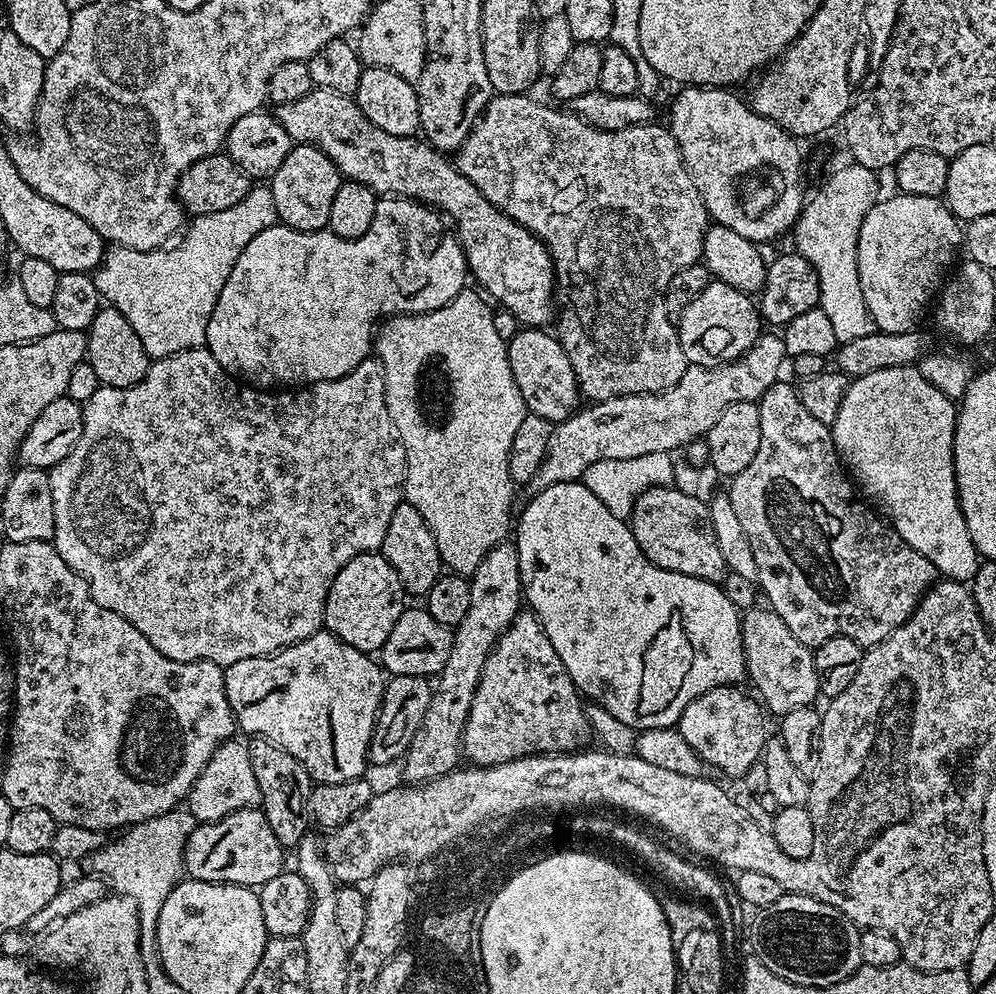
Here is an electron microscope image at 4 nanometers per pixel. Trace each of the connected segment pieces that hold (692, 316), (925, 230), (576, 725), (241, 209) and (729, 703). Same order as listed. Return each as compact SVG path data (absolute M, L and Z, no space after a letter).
M713 279L706 290L702 290L702 294L698 294L698 298L694 298L694 302L690 302L690 306L686 306L680 315L678 331L682 354L689 364L703 368L727 364L741 356L761 335L760 324L762 317L749 293L734 290L734 286L726 286L726 282Z
M895 195L889 200L877 202L862 222L862 230L858 234L858 282L862 282L862 298L866 298L866 306L879 331L910 332L917 327L924 307L933 303L949 271L948 263L956 248L958 252L961 247L962 224L943 199L935 196Z
M520 610L516 619L502 633L500 639L494 645L491 654L486 658L484 669L481 670L480 681L477 684L476 693L473 696L473 702L470 706L469 716L466 718L465 730L463 735L462 752L465 757L469 756L473 765L481 768L489 768L492 764L501 764L507 760L521 760L523 756L533 754L565 754L571 753L573 750L580 750L585 747L590 739L589 722L585 712L585 701L582 699L582 693L577 688L574 681L570 678L570 674L566 670L566 666L562 666L562 658L558 658L558 654L554 650L554 646L550 642L550 638L546 638L546 634L542 630L542 626L536 620L536 615L530 610Z
M252 186L249 187L246 198L238 202L238 206L218 210L218 214L195 217L187 225L183 233L184 241L177 248L168 246L156 248L153 252L122 247L115 249L116 260L120 263L118 307L121 314L130 322L130 326L134 326L138 338L142 338L142 346L146 350L149 361L161 360L191 348L205 347L206 326L210 322L210 314L214 314L218 294L222 294L222 286L226 286L226 278L230 278L230 270L234 262L238 262L238 254L242 254L242 250L246 250L246 246L250 246L251 240L258 238L262 230L273 228L276 223L278 219L271 187Z
M723 684L696 696L680 715L678 725L682 738L686 738L686 742L700 755L705 765L712 767L713 764L720 768L722 775L736 778L743 778L750 766L761 759L766 739L765 713L757 697L752 694L747 696L742 689L740 686Z

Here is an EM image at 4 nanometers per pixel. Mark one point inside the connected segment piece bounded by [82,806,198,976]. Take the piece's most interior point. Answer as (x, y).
(146, 862)

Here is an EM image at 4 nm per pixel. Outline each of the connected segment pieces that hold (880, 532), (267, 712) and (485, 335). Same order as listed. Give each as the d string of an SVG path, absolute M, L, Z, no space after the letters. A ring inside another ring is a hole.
M784 383L772 384L770 390L766 390L766 394L760 396L758 403L762 418L762 442L758 442L758 454L754 454L754 458L750 462L750 466L746 466L746 470L731 477L732 489L727 489L726 492L734 510L738 513L738 522L742 522L742 530L746 530L746 539L750 542L750 550L754 550L755 583L758 585L763 599L764 596L768 599L765 600L767 607L776 612L778 618L782 618L782 622L786 622L786 626L790 626L790 634L794 634L794 638L798 638L798 642L808 645L813 650L819 648L822 642L835 636L845 636L862 646L880 644L891 632L898 630L898 626L902 626L912 617L912 612L920 605L920 599L924 597L924 593L932 587L937 579L936 567L930 562L930 558L918 554L918 550L910 547L895 532L892 525L881 519L863 499L856 500L857 489L854 487L853 481L846 475L846 468L836 450L831 427L818 422L818 418L814 418L814 414L810 414L810 410L806 410L806 406L802 406L799 391L793 385L791 388L790 385Z
M327 630L318 631L271 656L246 658L224 668L226 698L239 731L249 732L252 738L269 740L286 750L286 754L298 758L316 784L350 782L365 775L364 767L370 764L368 747L376 715L380 713L385 683L381 665L369 653L359 652Z
M471 290L460 292L450 302L446 302L446 306L442 306L438 310L419 312L413 316L394 316L385 319L383 321L384 329L382 329L382 324L374 340L374 356L379 361L384 372L386 410L390 410L390 418L394 422L396 433L399 434L401 442L404 443L404 453L408 459L408 469L404 472L404 500L412 504L414 510L418 510L418 514L422 514L422 518L426 518L426 526L430 526L430 534L434 534L434 542L438 542L438 554L440 555L441 565L453 573L466 577L471 577L472 573L478 569L479 563L486 558L487 552L492 547L496 547L509 539L510 525L514 520L514 508L512 512L512 491L514 491L514 485L510 478L510 470L508 469L510 442L514 442L514 433L518 431L518 425L522 423L522 418L526 415L524 399L514 382L514 374L510 374L508 346L505 337L500 337L500 332L496 329L496 320L492 317L492 312L484 305L485 297L479 291L476 292L471 292ZM431 360L440 360L445 374L448 375L448 392L452 395L452 401L448 404L448 421L441 428L435 428L434 425L427 424L424 421L423 414L420 413L420 375L423 374L424 367Z

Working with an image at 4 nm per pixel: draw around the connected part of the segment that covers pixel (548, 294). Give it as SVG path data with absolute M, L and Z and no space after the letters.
M313 87L312 91L298 98L298 102L279 105L274 115L282 130L286 130L286 134L290 134L290 138L297 145L308 144L310 147L320 148L328 155L336 164L341 177L362 182L377 194L418 200L439 210L451 223L453 220L456 223L455 235L459 239L461 248L464 249L467 271L471 275L472 272L476 275L477 282L481 284L479 287L489 297L492 295L502 307L509 308L521 320L519 322L521 325L548 326L553 323L554 269L547 246L530 229L524 228L506 213L498 211L480 193L478 186L474 186L470 178L466 178L456 169L455 163L447 155L437 152L431 144L415 135L386 134L386 130L374 126L374 122L370 122L370 118L362 114L353 97L343 96L334 90Z

